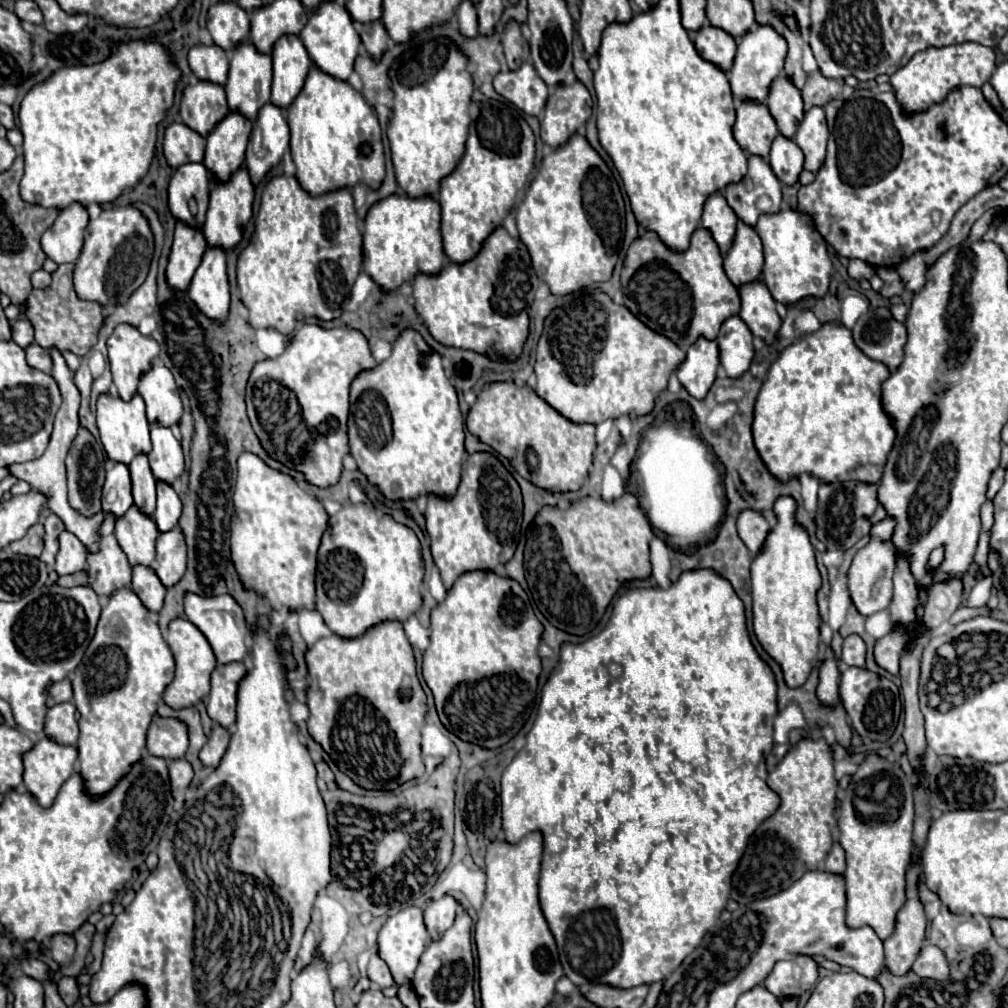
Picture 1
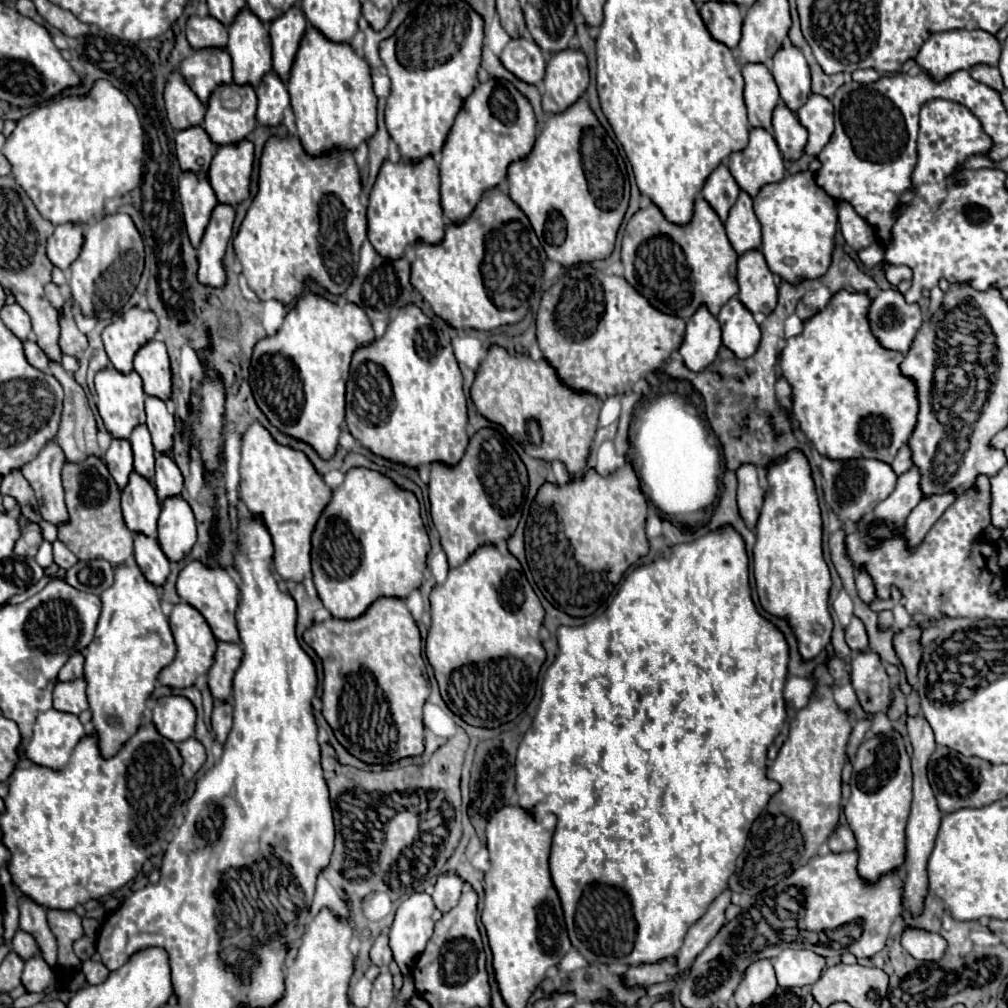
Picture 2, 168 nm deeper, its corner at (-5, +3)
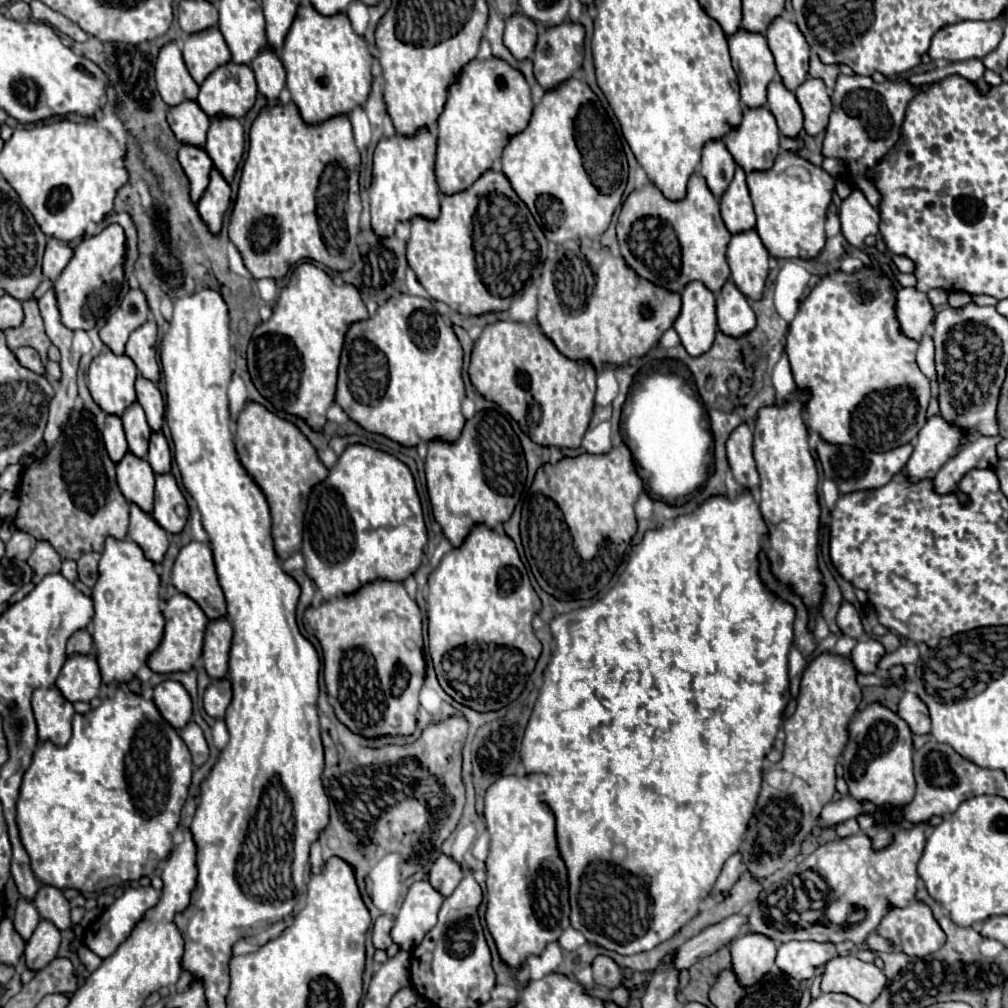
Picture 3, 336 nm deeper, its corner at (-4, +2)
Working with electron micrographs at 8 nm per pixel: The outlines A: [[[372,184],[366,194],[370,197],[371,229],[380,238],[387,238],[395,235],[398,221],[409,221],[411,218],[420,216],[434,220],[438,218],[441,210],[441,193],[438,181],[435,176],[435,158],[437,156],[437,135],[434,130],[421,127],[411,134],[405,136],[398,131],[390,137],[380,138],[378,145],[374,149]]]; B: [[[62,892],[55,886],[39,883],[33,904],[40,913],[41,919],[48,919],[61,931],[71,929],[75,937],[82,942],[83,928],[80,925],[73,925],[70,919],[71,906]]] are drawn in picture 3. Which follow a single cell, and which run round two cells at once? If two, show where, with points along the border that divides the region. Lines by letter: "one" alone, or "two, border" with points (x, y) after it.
A: one
B: one

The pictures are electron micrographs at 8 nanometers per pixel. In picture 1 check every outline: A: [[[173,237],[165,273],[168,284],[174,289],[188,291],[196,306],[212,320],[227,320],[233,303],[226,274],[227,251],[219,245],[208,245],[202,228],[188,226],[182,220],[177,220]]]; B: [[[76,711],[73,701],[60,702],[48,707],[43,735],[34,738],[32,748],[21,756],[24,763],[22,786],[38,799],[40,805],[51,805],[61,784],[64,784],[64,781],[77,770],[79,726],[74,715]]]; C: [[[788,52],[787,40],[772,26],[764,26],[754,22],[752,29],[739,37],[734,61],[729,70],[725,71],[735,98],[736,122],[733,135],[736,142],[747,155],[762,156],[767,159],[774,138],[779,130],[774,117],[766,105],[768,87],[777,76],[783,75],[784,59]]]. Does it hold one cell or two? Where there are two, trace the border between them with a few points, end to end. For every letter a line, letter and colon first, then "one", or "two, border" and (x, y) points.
A: two, border (209, 245), (204, 249), (200, 263), (191, 277), (187, 290)
B: two, border (43, 735), (50, 736), (61, 743), (76, 745)
C: two, border (736, 100), (749, 97), (764, 101)

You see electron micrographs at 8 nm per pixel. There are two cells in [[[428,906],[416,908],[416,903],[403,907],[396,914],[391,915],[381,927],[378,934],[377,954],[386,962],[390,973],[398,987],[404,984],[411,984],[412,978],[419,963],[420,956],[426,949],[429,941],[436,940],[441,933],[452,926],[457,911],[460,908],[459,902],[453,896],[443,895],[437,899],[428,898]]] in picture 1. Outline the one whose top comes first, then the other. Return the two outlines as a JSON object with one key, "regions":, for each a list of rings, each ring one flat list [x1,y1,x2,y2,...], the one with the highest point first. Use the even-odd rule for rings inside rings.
{"regions":[[[443,895,433,900,428,898,427,902,428,906,423,906,424,922,430,939,436,940,441,933,452,926,460,905,453,896,449,895]],[[416,903,409,904,396,914,391,915,379,930,377,937,377,954,388,965,395,985,398,987,404,984,411,984,420,956,426,949,426,945,431,941,424,922,423,908,422,906,416,908,416,905]]]}

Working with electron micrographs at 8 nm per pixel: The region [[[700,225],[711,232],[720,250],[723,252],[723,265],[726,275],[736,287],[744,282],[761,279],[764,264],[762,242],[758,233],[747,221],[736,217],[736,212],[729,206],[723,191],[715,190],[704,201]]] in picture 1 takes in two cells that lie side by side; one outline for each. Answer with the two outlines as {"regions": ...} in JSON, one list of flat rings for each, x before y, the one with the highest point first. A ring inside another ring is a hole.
{"regions":[[[715,190,707,196,703,204,700,225,711,232,723,254,732,242,736,222,736,212,729,206,723,191]],[[737,217,732,242,723,255,726,275,736,287,744,282,761,279,764,264,762,242,747,221]]]}

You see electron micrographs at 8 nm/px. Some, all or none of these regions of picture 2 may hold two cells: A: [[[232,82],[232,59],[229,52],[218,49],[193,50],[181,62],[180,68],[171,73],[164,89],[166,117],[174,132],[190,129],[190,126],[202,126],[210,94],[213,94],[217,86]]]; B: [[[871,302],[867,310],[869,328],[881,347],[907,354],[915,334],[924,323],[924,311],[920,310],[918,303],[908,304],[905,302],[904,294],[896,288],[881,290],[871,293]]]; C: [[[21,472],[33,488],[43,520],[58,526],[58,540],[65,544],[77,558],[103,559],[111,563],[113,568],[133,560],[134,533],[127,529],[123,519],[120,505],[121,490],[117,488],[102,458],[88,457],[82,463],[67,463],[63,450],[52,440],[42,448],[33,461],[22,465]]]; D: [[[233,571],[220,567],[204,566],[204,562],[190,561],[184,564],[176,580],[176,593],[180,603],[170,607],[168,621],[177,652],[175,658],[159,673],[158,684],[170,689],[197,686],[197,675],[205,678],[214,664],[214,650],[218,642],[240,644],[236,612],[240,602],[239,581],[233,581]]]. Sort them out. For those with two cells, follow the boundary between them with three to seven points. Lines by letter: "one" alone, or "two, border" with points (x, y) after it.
A: two, border (178, 70), (184, 82), (205, 106)
B: one
C: two, border (66, 462), (61, 469), (61, 485), (69, 519), (64, 524), (58, 526)
D: two, border (181, 602), (190, 604), (203, 617), (217, 642)

